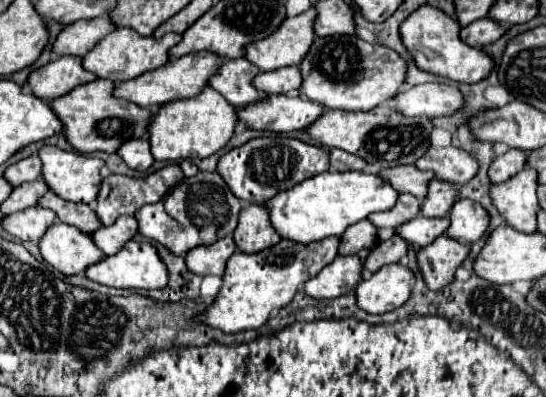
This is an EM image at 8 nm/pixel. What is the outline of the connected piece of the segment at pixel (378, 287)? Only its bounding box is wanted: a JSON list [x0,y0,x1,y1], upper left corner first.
[356,265,414,313]

